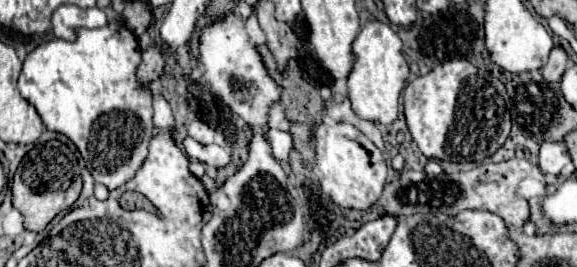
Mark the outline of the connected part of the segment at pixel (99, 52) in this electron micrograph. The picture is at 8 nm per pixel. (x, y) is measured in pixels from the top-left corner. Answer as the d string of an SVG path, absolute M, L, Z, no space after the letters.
M110 20L102 28L80 28L74 42L50 40L28 54L18 80L20 94L38 110L46 130L68 136L80 150L86 168L96 184L104 184L114 190L132 180L138 168L148 156L148 144L152 140L152 96L142 92L138 84L138 64L142 64L142 52L136 36L118 20Z

